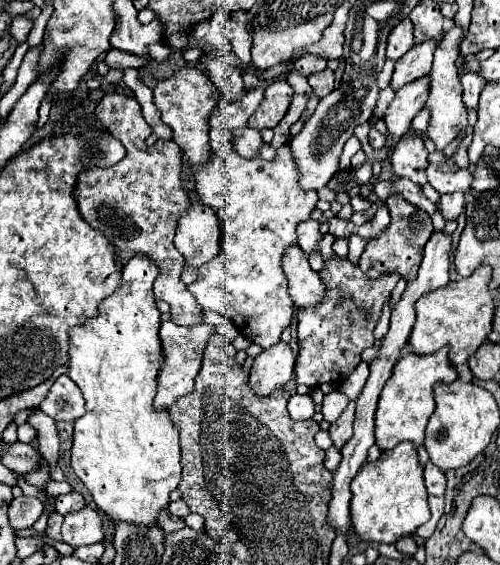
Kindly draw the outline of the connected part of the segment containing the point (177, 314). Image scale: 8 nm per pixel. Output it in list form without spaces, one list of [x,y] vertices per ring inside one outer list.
[[[105,94],[95,108],[97,120],[125,144],[127,156],[111,168],[93,168],[79,174],[75,198],[81,216],[101,230],[117,248],[119,264],[135,254],[147,254],[161,270],[155,282],[155,296],[171,306],[171,322],[195,326],[203,320],[203,310],[179,280],[183,272],[183,256],[173,246],[177,220],[189,208],[189,196],[181,188],[181,148],[173,140],[157,140],[147,144],[151,134],[149,124],[141,114],[135,98],[121,94]]]

